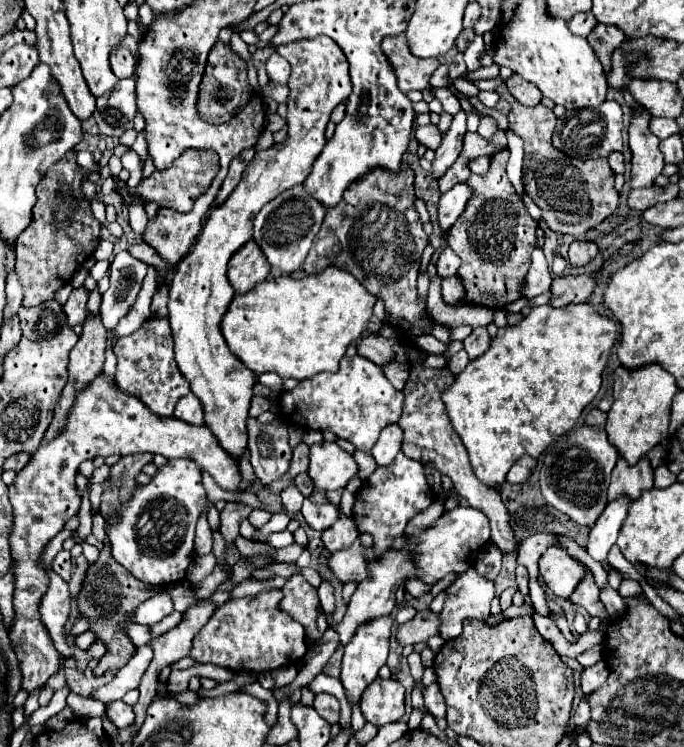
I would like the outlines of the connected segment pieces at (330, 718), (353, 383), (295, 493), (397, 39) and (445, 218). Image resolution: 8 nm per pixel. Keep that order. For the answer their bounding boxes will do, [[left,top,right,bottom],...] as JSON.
[[313,693,341,725],[281,355,403,451],[281,485,303,513],[381,35,439,93],[437,183,471,233]]

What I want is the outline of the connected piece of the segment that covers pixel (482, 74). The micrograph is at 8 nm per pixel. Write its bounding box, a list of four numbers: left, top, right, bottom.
[467,64,500,80]

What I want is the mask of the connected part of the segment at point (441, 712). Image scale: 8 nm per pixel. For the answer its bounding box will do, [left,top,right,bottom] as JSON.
[425,683,445,717]

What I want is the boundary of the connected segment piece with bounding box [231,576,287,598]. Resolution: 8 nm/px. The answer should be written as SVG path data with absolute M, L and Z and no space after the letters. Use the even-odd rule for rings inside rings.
M276 576L271 580L263 581L247 579L232 589L231 598L253 596L257 595L257 593L260 593L261 591L269 589L281 589L286 581L287 578L281 576Z

